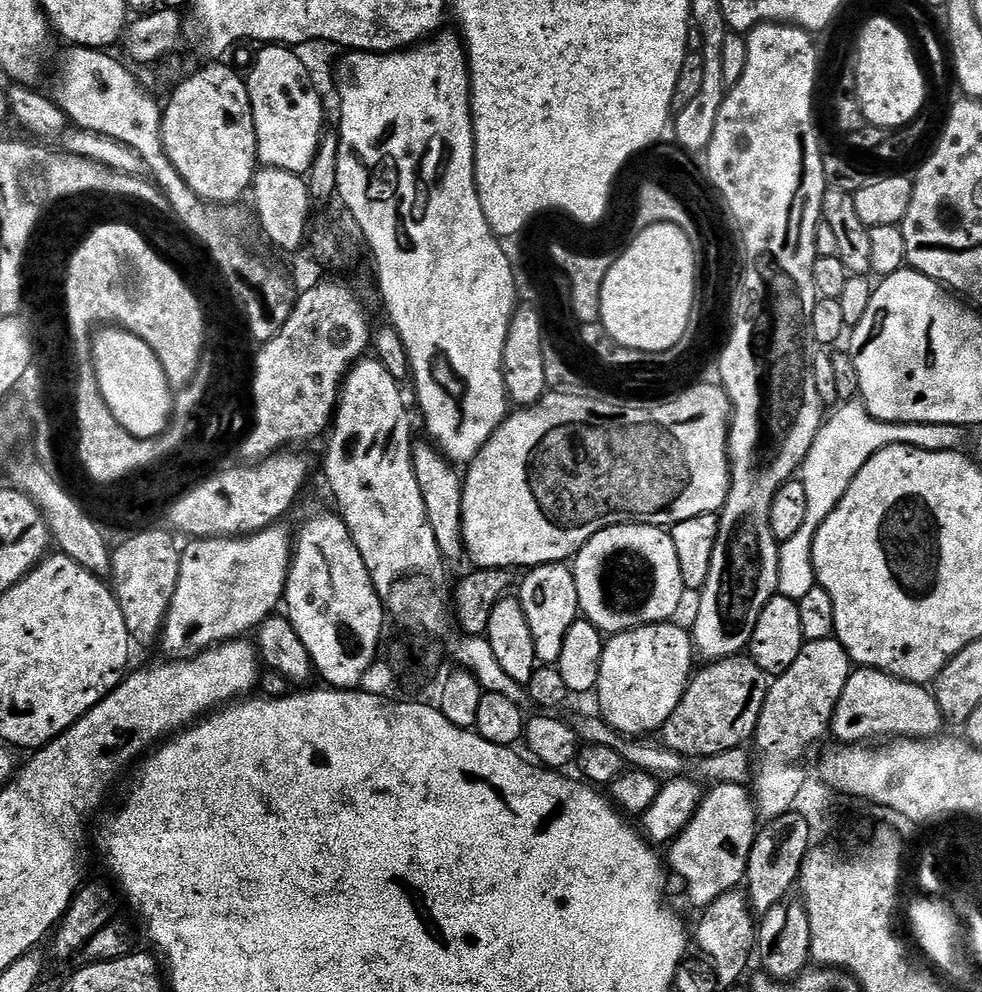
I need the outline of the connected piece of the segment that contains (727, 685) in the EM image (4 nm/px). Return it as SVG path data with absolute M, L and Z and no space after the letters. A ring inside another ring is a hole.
M747 654L727 656L725 660L713 660L703 666L705 668L701 672L699 669L693 675L674 714L660 729L660 735L662 735L660 740L664 747L682 754L685 758L713 756L725 750L743 747L748 741L751 741L755 737L758 718L761 716L762 706L765 704L770 685L768 673L762 671Z

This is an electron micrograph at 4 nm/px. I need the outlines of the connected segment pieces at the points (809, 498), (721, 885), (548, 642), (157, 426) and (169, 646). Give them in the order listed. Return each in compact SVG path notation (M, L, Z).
M859 398L842 404L835 409L837 412L833 416L831 413L820 425L814 438L814 446L810 446L803 464L800 465L798 478L806 486L806 522L802 522L794 538L780 544L776 591L795 601L802 599L811 588L817 587L812 547L822 522L830 518L838 502L842 502L850 482L854 482L858 470L862 470L862 466L866 466L866 462L870 462L870 458L878 454L878 450L901 444L931 452L954 452L961 447L960 443L964 440L965 429L958 424L895 424L874 418Z
M712 784L701 795L698 810L690 822L666 848L666 864L678 879L684 883L684 896L697 910L703 910L708 904L732 889L739 889L745 883L748 874L750 850L756 841L758 831L758 813L753 793L742 784Z
M567 563L539 564L523 573L524 581L520 584L518 599L522 610L526 610L526 622L530 626L530 635L534 637L536 659L541 665L559 665L562 658L562 642L566 642L566 630L581 619L578 602L576 573Z
M104 326L92 341L99 399L118 423L140 440L154 439L163 434L172 416L174 389L162 370L162 362L146 346L142 338L130 334L125 328Z
M279 523L247 536L214 536L211 540L196 538L188 542L188 545L183 545L177 589L158 639L159 646L164 647L165 657L187 660L190 656L205 652L207 648L215 648L228 640L243 637L259 628L263 620L267 620L281 607L294 547L293 537L284 527L283 523Z

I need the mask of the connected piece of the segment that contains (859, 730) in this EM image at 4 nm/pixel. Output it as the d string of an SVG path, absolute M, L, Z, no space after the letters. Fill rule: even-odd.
M857 667L846 682L845 689L842 690L840 701L838 702L834 714L832 715L831 735L837 736L841 745L864 744L865 742L880 742L885 738L907 738L909 740L926 740L936 738L941 735L946 721L936 699L925 685L911 684L905 680L899 680L897 676L887 676L884 672L879 672L877 668Z

